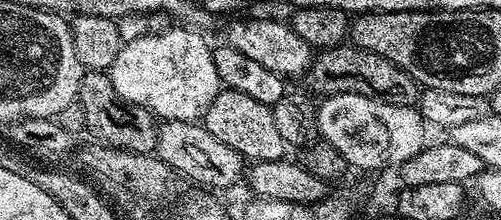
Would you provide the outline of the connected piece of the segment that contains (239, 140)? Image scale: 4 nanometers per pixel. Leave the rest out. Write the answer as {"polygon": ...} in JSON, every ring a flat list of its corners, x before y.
{"polygon":[[222,88,215,94,211,106,207,106,203,117,203,127,211,134,211,138,219,138,219,142,224,142,226,146,231,146,239,155,244,156,249,162,271,162,272,160,284,160,287,156,287,145,283,142,283,137,279,135,279,130,275,127,275,114,270,105,263,102,255,102,248,94,239,94,239,90]]}

